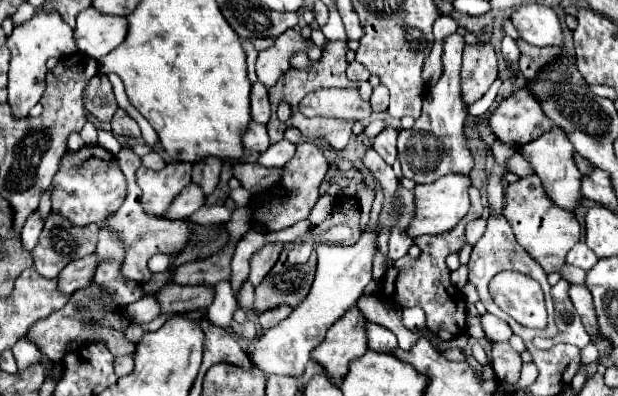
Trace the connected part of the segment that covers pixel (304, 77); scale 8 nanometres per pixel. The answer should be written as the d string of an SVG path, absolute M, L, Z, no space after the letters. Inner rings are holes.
M327 42L327 46L323 48L323 58L319 62L313 62L307 70L297 70L297 68L291 68L273 88L269 88L269 100L271 100L271 112L275 116L277 112L277 106L279 102L287 102L293 110L293 114L297 116L297 106L301 102L303 96L307 96L309 92L313 92L315 88L323 88L323 86L335 86L335 88L357 88L361 92L361 98L363 100L369 100L371 98L371 84L359 84L359 82L351 82L347 76L345 76L345 66L347 66L347 60L345 60L345 52L347 52L347 44L343 42Z

